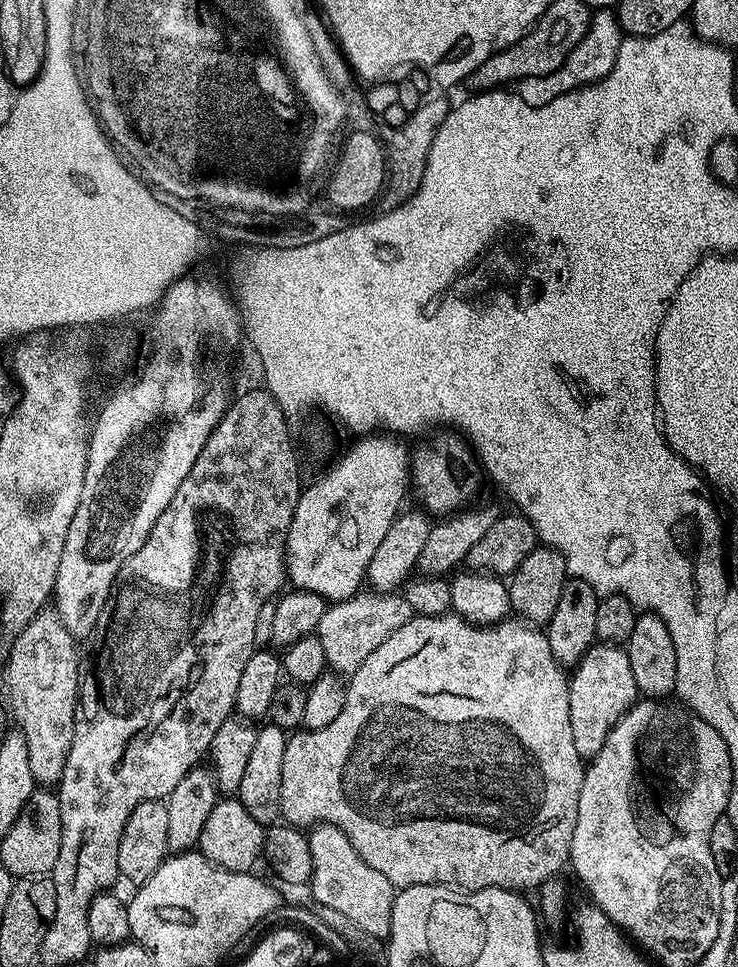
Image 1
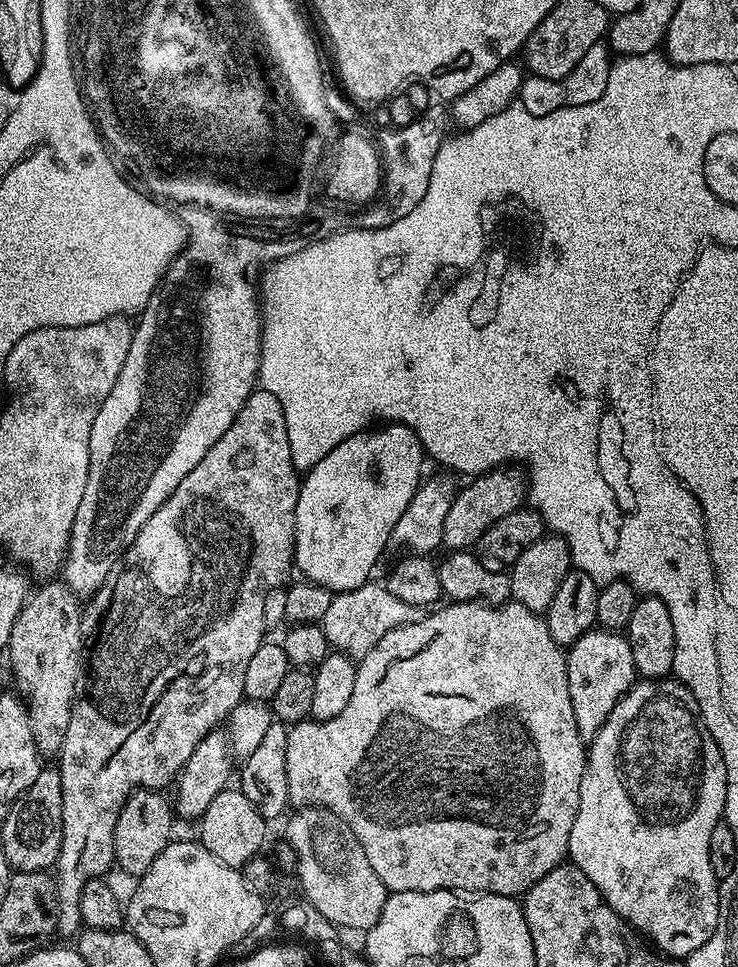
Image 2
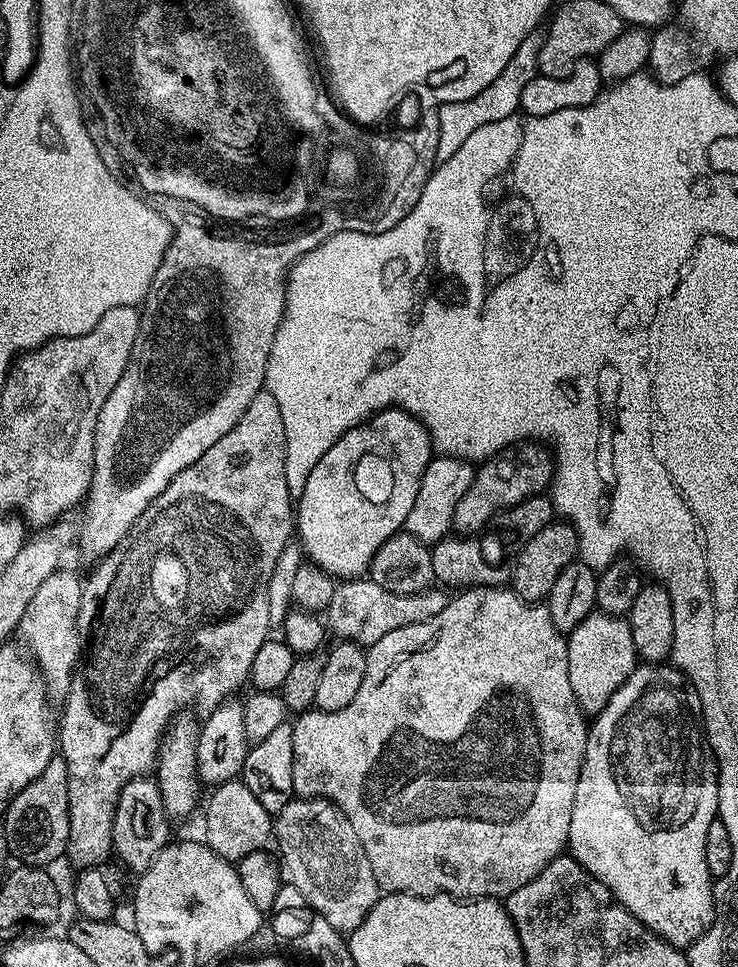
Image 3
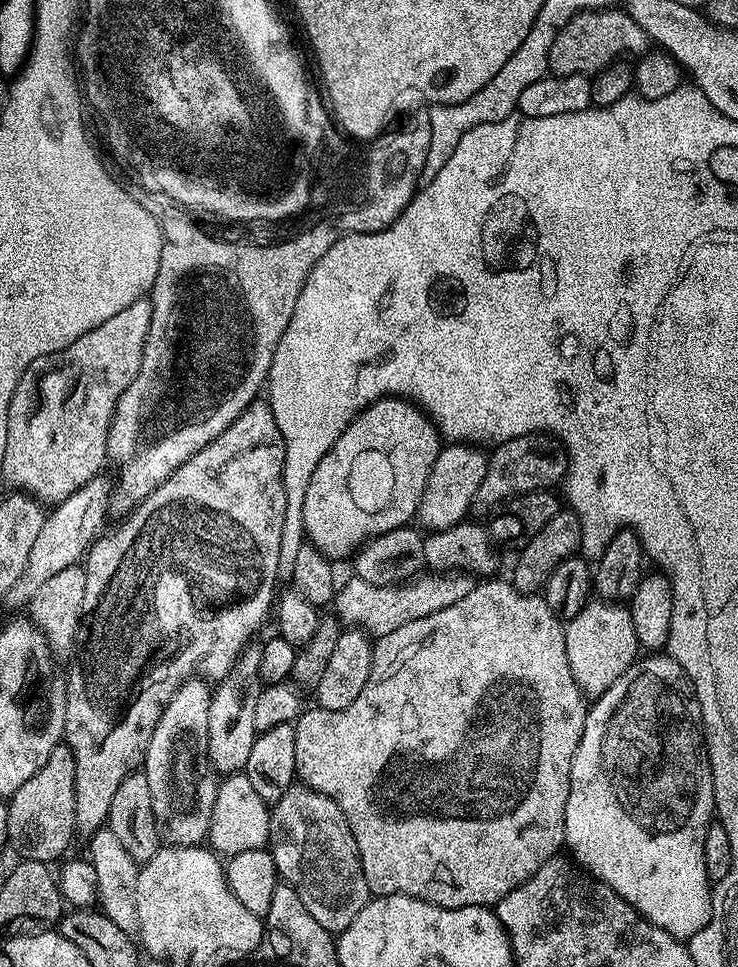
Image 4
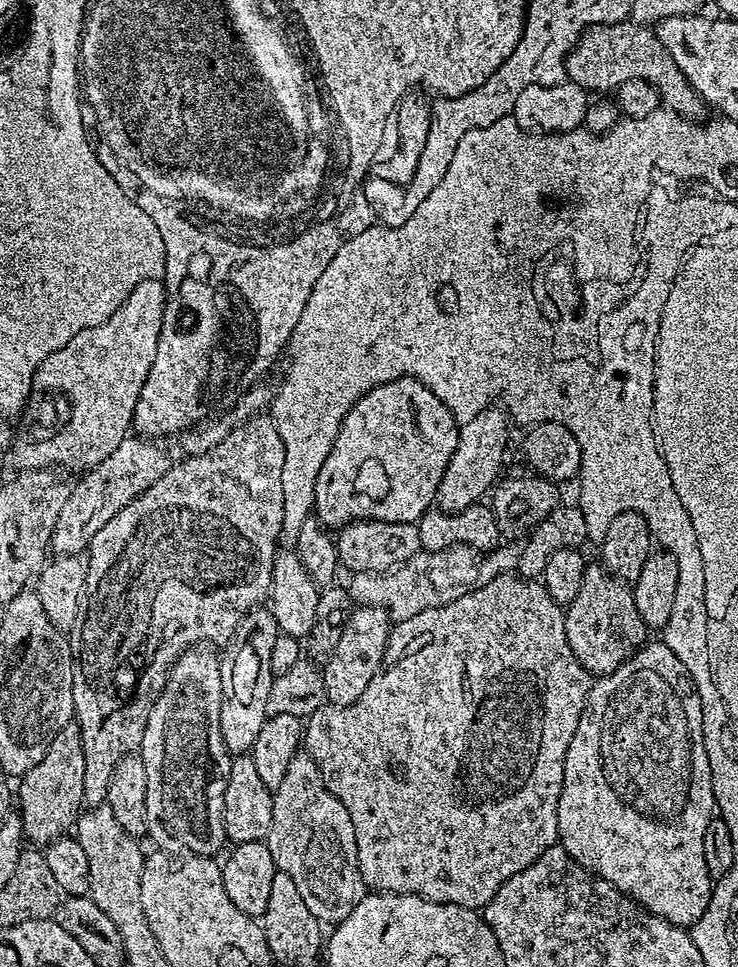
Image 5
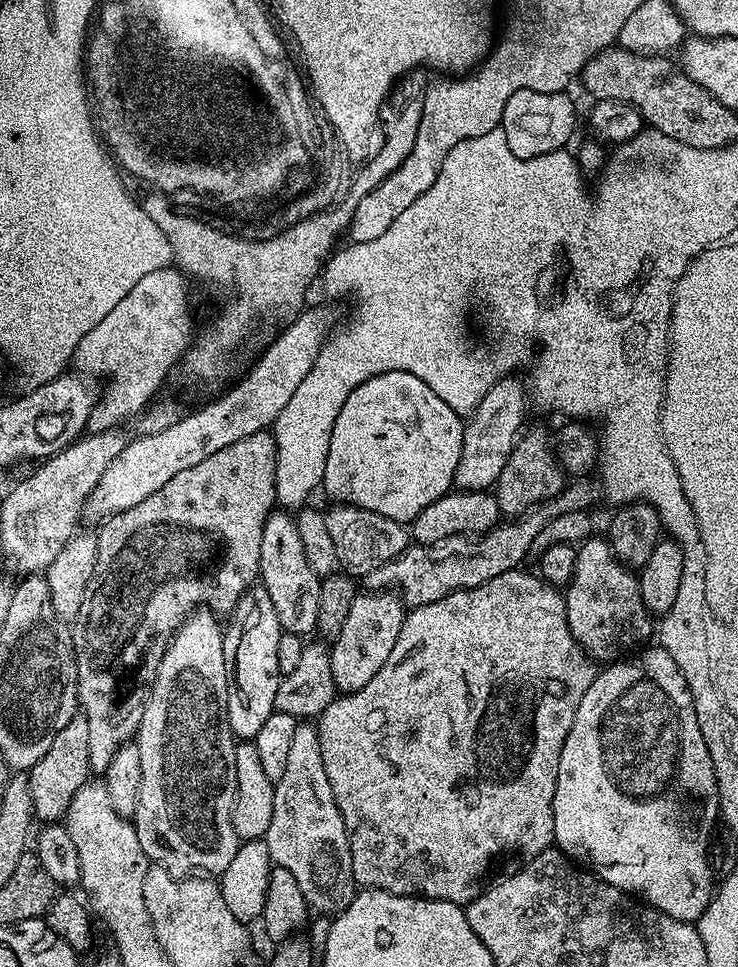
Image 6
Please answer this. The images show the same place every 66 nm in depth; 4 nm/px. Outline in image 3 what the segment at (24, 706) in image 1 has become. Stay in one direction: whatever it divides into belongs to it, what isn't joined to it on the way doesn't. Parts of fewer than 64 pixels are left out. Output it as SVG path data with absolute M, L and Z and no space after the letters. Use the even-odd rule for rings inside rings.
M61 570L50 574L34 598L30 598L30 606L26 606L26 614L22 614L18 636L26 645L35 665L40 670L44 686L53 701L63 701L72 685L72 676L80 659L80 635L78 634L78 610L82 602L84 586L81 577Z

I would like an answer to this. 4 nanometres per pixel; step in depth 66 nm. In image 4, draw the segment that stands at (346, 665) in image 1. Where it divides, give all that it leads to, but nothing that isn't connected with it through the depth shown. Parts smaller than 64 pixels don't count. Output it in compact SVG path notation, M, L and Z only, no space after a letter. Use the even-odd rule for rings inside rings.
M464 570L437 571L432 576L420 574L414 582L399 584L375 584L359 578L351 578L339 585L334 597L334 612L348 626L363 628L373 637L379 638L398 630L398 626L406 626L406 622L418 622L418 618L426 618L426 614L438 614L438 610L446 610L446 606L454 606L461 598L466 598L474 587L474 580Z

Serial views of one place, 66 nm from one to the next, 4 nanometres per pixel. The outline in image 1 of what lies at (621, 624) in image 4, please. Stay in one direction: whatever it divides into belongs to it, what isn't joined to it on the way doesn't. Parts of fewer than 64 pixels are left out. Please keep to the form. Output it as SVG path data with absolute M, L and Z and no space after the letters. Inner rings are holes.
M597 642L590 650L586 650L584 657L571 669L568 681L570 694L570 726L574 733L574 747L578 749L581 760L591 761L593 756L602 750L610 730L614 730L616 723L632 709L638 699L634 670L630 670L630 658L627 651L616 642Z

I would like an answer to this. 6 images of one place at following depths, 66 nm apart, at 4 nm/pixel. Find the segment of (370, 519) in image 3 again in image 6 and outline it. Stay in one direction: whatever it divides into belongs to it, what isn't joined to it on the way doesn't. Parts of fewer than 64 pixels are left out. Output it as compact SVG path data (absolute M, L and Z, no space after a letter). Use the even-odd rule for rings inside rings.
M390 370L386 374L378 374L374 378L362 382L362 386L358 386L358 390L354 390L350 394L350 398L346 398L342 410L338 410L338 419L334 421L334 434L330 434L330 454L326 454L326 474L322 492L325 492L336 504L365 508L391 520L411 522L422 510L426 510L426 506L430 506L430 502L442 498L453 487L458 470L458 458L462 458L464 426L465 421L460 415L454 410L450 410L450 406L446 406L446 402L442 402L442 398L438 398L438 394L434 394L434 390L430 390L430 386L426 386L426 382L422 382L422 378L414 378L414 374L406 374L402 370Z

